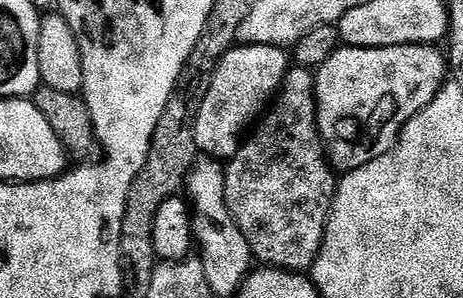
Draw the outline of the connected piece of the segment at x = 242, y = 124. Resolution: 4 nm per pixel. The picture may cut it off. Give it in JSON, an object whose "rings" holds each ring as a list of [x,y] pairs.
{"rings":[[[237,45],[224,55],[215,69],[215,77],[211,77],[211,89],[203,97],[203,109],[199,109],[195,125],[198,152],[218,161],[232,159],[241,148],[242,136],[258,122],[267,104],[280,91],[290,66],[290,56],[271,45]]]}

